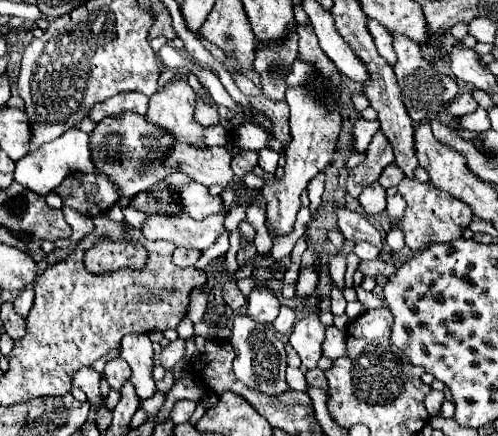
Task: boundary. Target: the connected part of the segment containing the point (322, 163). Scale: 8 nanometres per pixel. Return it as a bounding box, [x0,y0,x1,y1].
[253,24,341,236]

